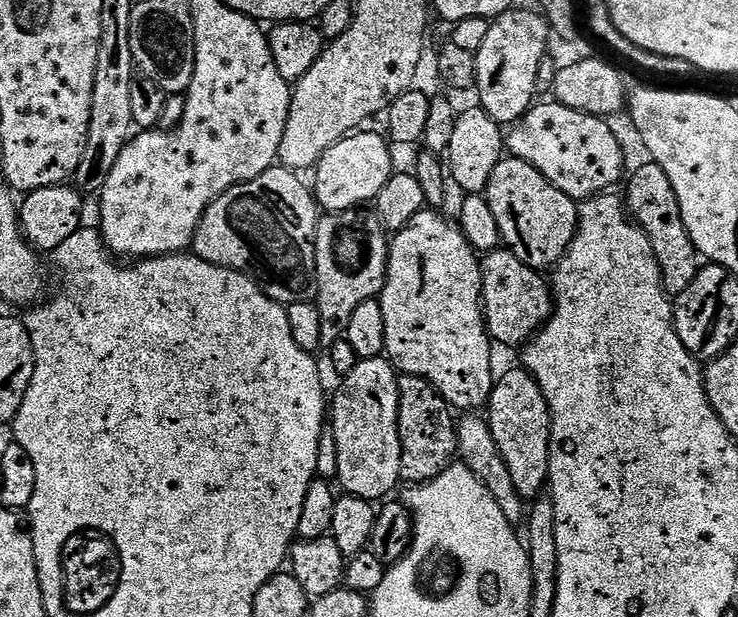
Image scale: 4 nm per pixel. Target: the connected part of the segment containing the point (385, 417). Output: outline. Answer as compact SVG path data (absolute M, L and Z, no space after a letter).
M375 356L369 360L357 359L354 370L339 381L340 389L336 397L330 400L330 429L337 443L337 474L335 479L339 487L347 495L357 496L369 502L383 501L395 490L400 478L400 427L398 414L400 413L400 381L397 369L391 360L384 356Z

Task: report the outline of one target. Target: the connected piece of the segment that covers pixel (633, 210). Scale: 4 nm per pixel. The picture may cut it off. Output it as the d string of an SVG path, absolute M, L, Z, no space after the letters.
M645 162L630 176L627 177L626 207L633 221L650 238L662 270L664 290L669 297L675 298L682 294L682 290L686 290L686 286L690 286L690 282L694 282L702 267L702 257L686 230L686 222L682 222L682 210L678 206L674 186L670 186L670 178L666 178L666 170L657 164Z

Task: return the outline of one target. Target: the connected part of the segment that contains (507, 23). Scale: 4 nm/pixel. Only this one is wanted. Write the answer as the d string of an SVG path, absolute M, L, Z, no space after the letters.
M539 11L504 12L489 23L482 50L476 52L475 91L480 92L479 107L497 124L515 125L532 107L539 63L549 51L548 36L548 21Z

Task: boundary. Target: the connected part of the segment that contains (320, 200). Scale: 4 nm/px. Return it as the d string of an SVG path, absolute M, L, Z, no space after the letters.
M357 130L343 136L338 143L330 146L330 150L326 150L326 154L322 154L322 158L316 163L314 195L317 205L325 213L350 212L367 205L364 204L367 200L368 203L375 201L382 186L386 186L386 182L394 175L391 152L393 149L389 141L376 132L364 131L368 130Z

